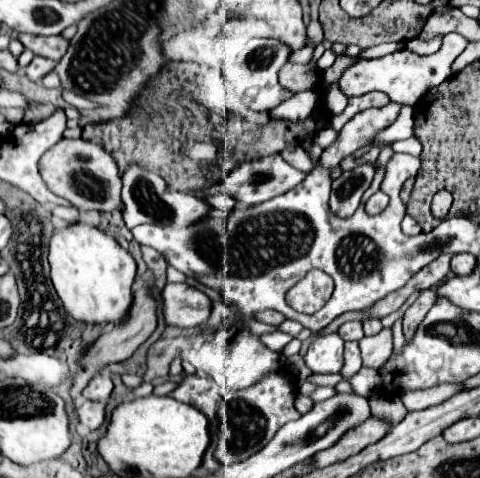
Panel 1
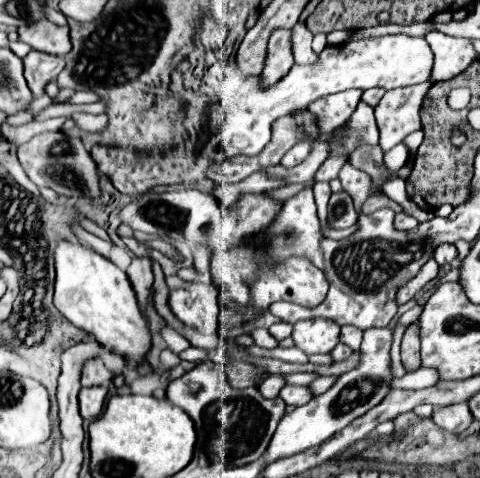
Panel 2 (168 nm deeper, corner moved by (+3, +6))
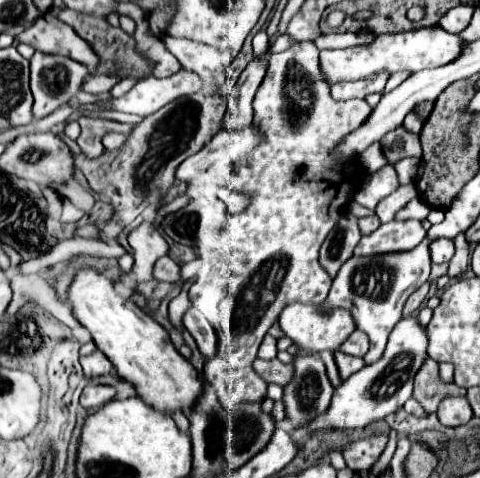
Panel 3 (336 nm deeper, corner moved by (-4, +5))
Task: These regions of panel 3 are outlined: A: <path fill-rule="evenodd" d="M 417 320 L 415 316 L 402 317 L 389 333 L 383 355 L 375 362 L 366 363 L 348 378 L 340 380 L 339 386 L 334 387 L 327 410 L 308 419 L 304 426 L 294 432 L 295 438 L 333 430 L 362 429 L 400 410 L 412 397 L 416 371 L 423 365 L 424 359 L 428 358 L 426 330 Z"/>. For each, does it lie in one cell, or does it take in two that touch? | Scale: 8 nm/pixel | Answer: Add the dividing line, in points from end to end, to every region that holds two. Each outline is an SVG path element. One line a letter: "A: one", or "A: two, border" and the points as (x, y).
A: one

